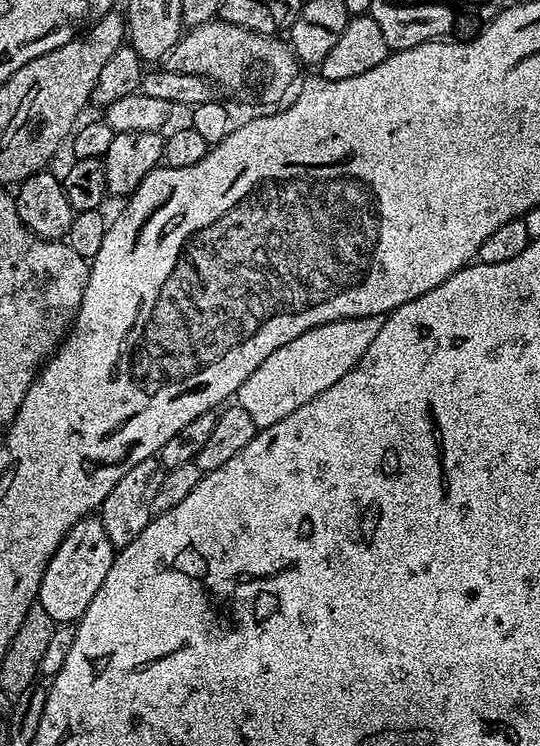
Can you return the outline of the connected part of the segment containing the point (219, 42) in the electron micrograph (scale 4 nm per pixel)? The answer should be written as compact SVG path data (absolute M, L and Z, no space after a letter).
M219 18L187 29L162 64L172 72L194 74L213 85L221 84L236 100L245 100L248 104L272 104L268 106L279 105L279 100L288 91L293 91L292 83L298 69L296 54L287 39L234 26Z

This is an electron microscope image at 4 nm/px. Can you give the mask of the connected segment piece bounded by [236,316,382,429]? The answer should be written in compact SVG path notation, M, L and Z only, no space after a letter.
M379 316L346 318L298 334L298 338L286 342L286 346L278 346L278 350L274 350L274 354L270 354L270 358L250 374L237 392L236 402L254 419L257 429L282 422L282 418L294 414L298 406L306 406L310 398L318 398L322 390L330 390L342 374L350 374L362 354L366 354L370 342L374 342L381 323Z

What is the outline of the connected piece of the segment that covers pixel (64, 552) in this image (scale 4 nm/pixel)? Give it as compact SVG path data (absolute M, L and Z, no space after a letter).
M99 515L84 516L62 538L58 550L50 558L46 566L46 574L42 574L38 603L57 625L75 625L86 614L86 606L94 602L94 594L98 594L106 573L110 571L114 549L110 538L106 538L106 526L102 526Z

